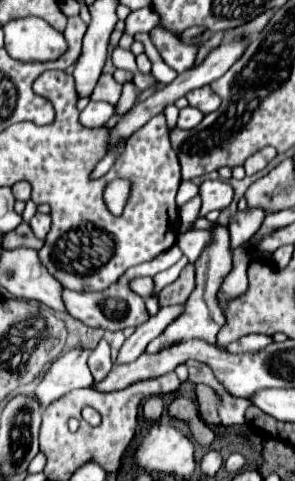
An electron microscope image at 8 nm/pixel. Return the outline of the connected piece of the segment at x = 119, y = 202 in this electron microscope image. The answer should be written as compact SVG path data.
M114 179L112 183L108 183L108 187L106 187L106 205L114 215L122 215L128 193L130 193L130 183L128 181Z

